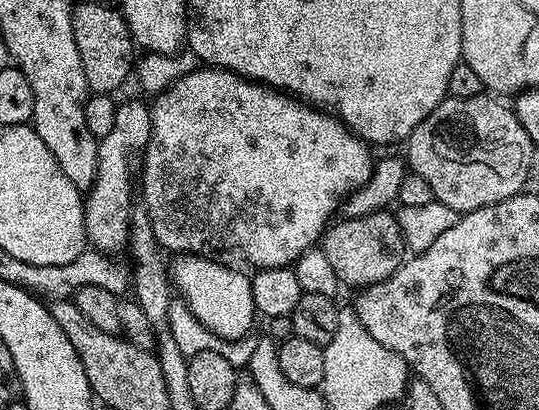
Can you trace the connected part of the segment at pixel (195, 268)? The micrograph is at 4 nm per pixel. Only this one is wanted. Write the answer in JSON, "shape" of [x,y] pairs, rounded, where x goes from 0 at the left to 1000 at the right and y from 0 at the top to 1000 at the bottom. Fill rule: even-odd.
{"shape":[[[334,617],[327,634],[315,641],[315,678],[319,698],[330,712],[332,727],[390,802],[406,827],[451,827],[462,815],[468,785],[479,778],[471,744],[468,683],[456,668],[421,651],[416,641],[399,641],[371,617]]]}

